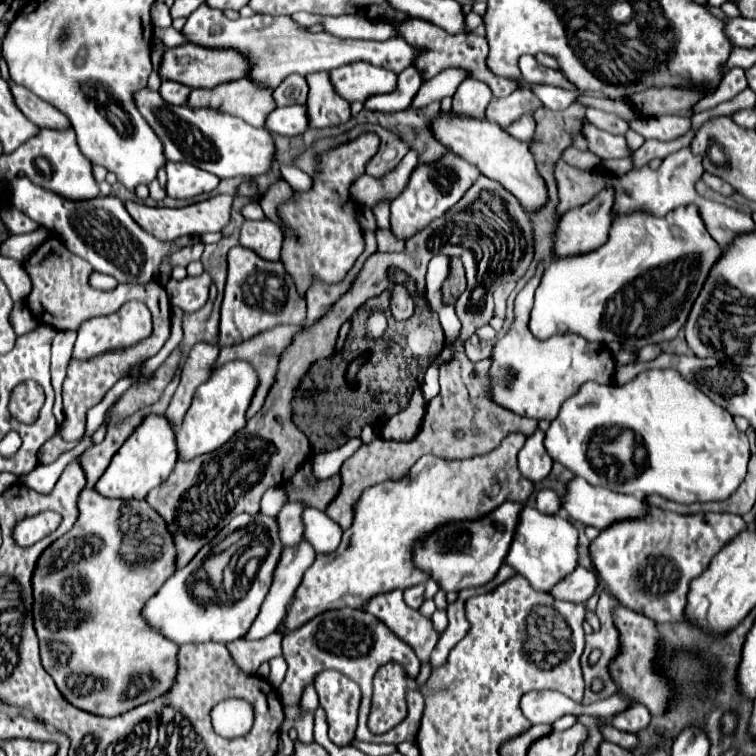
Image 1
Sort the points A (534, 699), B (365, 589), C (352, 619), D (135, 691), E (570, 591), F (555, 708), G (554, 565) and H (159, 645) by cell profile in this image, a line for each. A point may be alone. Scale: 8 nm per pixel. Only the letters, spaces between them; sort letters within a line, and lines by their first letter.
A F
B
C
D H
E
G

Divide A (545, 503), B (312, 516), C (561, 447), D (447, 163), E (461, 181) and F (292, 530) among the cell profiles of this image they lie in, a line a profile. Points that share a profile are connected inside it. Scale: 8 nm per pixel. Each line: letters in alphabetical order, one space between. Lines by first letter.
A
B
C
D E
F

